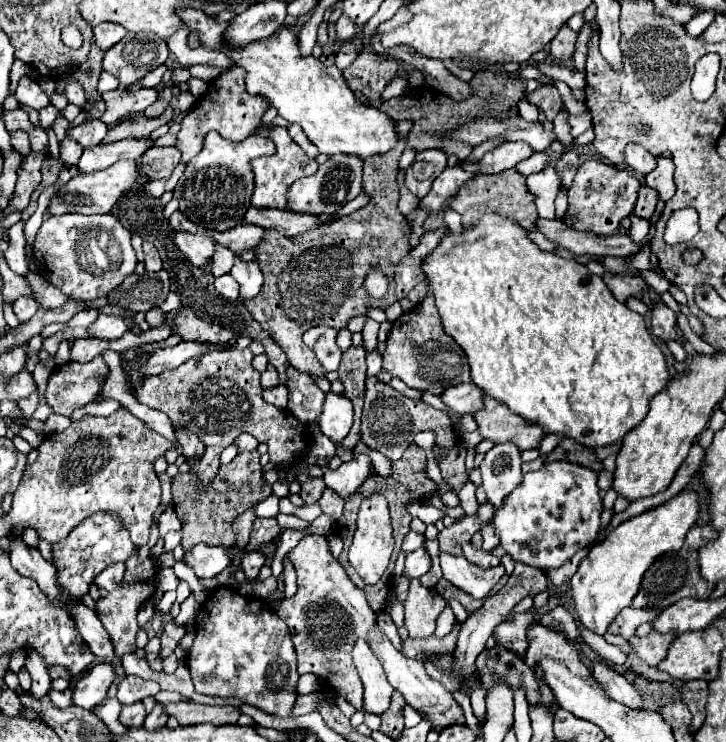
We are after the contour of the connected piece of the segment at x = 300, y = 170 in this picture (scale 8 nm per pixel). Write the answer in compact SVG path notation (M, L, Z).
M262 124L256 132L258 132L258 134L264 134L266 138L270 138L270 140L274 142L276 154L272 154L272 156L260 156L260 158L256 158L256 160L250 162L252 174L254 174L254 196L252 196L252 204L258 206L258 208L266 206L266 208L280 208L280 210L284 210L288 186L290 186L294 180L302 178L302 176L312 176L312 174L316 174L318 162L312 160L312 158L308 158L308 156L304 154L304 150L290 138L288 130L282 128L282 126L270 126L270 128L266 128L266 126Z

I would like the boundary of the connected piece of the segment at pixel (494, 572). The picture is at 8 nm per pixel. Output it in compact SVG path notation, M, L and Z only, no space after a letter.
M440 552L440 566L444 578L450 584L454 584L456 588L464 590L474 598L486 598L500 580L500 576L504 574L502 566L480 568L468 562L464 556L452 556L446 552Z

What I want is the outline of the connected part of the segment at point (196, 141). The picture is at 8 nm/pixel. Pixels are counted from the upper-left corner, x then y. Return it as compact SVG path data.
M232 66L228 72L220 74L216 80L210 82L208 92L202 94L196 100L194 108L184 116L182 128L180 128L178 140L176 140L176 148L182 152L180 162L186 164L192 156L196 156L202 150L204 134L210 130L216 130L222 138L228 138L234 142L248 138L262 124L262 116L268 108L270 108L268 98L248 94L248 90L244 86L244 70L240 70L240 66Z

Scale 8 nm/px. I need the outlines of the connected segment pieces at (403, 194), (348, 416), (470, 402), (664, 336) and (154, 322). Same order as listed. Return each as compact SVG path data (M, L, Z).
M398 174L398 186L400 186L400 199L398 201L398 209L402 215L409 215L410 212L418 207L419 200L404 186L404 174Z
M328 392L324 400L324 410L318 418L322 434L332 438L332 442L340 442L346 438L350 426L352 426L352 402L346 398L346 394L334 394Z
M470 382L470 384L458 384L444 388L440 392L440 400L456 414L466 414L466 412L476 412L482 406L482 390Z
M658 304L652 310L652 334L656 338L660 338L662 342L676 340L676 336L678 336L676 314L666 304Z
M152 308L146 312L146 322L150 324L150 328L160 328L160 326L166 326L168 320L166 320L166 312L162 312L160 308Z

